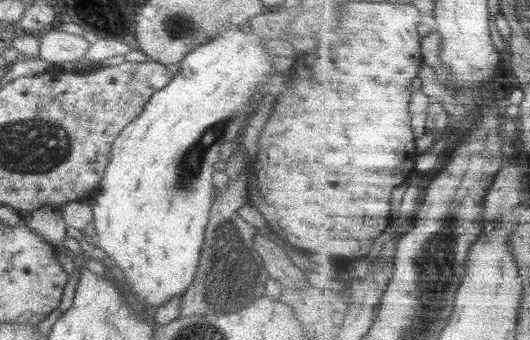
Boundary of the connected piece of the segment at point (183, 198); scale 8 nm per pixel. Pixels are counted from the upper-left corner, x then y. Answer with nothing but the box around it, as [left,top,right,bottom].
[93,26,276,308]

